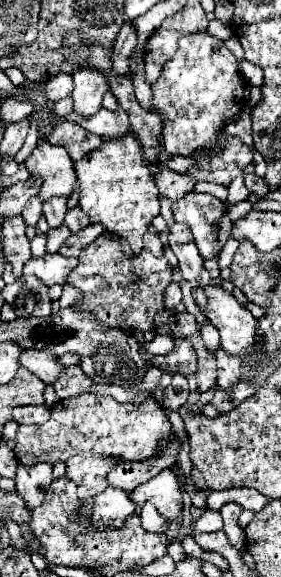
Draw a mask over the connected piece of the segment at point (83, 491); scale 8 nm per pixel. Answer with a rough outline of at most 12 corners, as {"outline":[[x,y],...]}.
{"outline":[[76,455],[66,477],[80,483],[80,501],[90,503],[108,487],[110,455]]}

